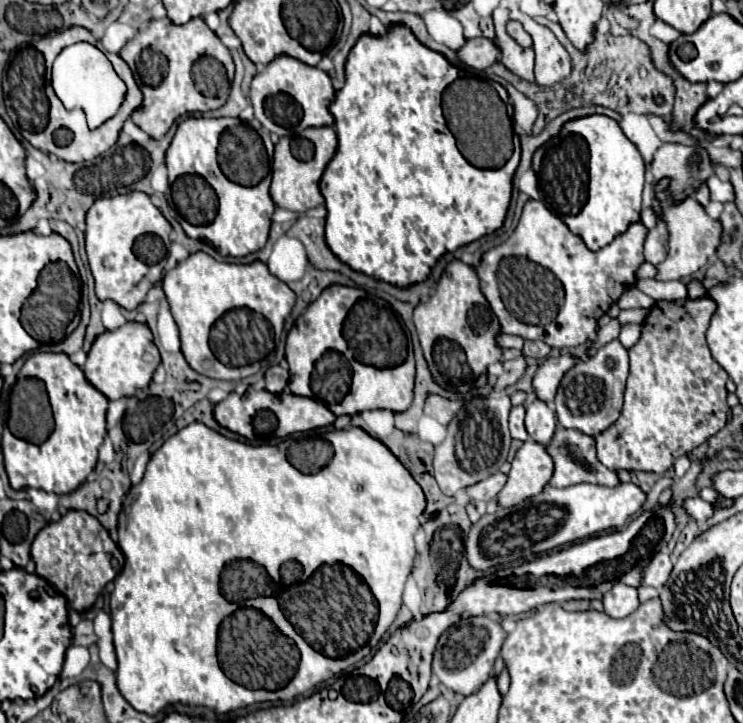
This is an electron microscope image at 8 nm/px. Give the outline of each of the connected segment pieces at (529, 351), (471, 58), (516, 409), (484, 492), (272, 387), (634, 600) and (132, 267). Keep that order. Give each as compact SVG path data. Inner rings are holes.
M526 340L524 342L524 348L522 348L522 354L524 356L530 356L530 358L546 358L550 352L550 348L542 342L532 342L532 340Z
M472 38L458 50L458 56L464 64L468 64L476 70L486 70L500 58L500 52L498 52L498 46L494 44L494 40ZM492 56L494 56L494 60L492 60Z
M512 406L510 410L510 436L518 440L528 440L526 428L524 428L524 406Z
M496 472L494 476L488 476L486 480L472 484L470 488L466 488L466 492L468 492L470 500L474 500L474 502L488 502L488 500L496 498L496 494L502 490L504 484L506 484L506 476L502 472Z
M280 364L270 366L266 370L266 390L272 392L272 394L280 394L286 388L286 384L288 384L288 376L290 376L288 370L282 368Z
M614 584L614 588L606 592L606 596L602 596L602 604L604 612L612 618L624 618L640 606L636 590L628 584Z
M128 192L114 198L98 198L88 214L86 214L86 254L92 276L96 280L96 296L100 300L114 300L126 310L134 310L146 300L148 290L162 276L162 260L156 262L142 260L134 254L132 246L140 234L148 234L148 238L158 236L164 246L170 244L170 222L162 216L162 212L150 202L150 196L144 192Z

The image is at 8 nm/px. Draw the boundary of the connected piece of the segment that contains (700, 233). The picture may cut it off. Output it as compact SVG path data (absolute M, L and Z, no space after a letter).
M658 180L654 186L656 200L662 208L662 218L666 220L668 234L670 234L670 252L662 264L658 264L658 276L656 280L680 280L684 276L692 276L696 270L700 270L712 256L710 242L720 242L722 238L722 224L718 220L710 218L704 210L704 206L696 198L686 198L682 202L674 202L670 196L670 180Z

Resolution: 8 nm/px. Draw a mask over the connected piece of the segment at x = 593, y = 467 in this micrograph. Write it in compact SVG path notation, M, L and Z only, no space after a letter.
M558 426L556 432L554 432L554 436L552 436L552 440L550 440L550 444L546 444L546 452L554 460L554 474L552 474L550 482L548 482L554 488L566 488L566 486L580 484L580 482L602 484L602 486L616 486L620 482L618 476L616 476L616 472L608 470L604 464L598 462L594 438L586 436L584 432Z

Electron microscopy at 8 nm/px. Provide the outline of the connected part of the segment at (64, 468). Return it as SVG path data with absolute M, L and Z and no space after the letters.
M34 352L26 358L18 378L33 376L44 380L54 416L54 432L50 440L38 448L22 438L16 438L5 426L2 434L4 467L12 488L42 488L54 494L68 494L76 490L94 470L98 448L106 434L108 400L84 376L84 372L62 352Z

